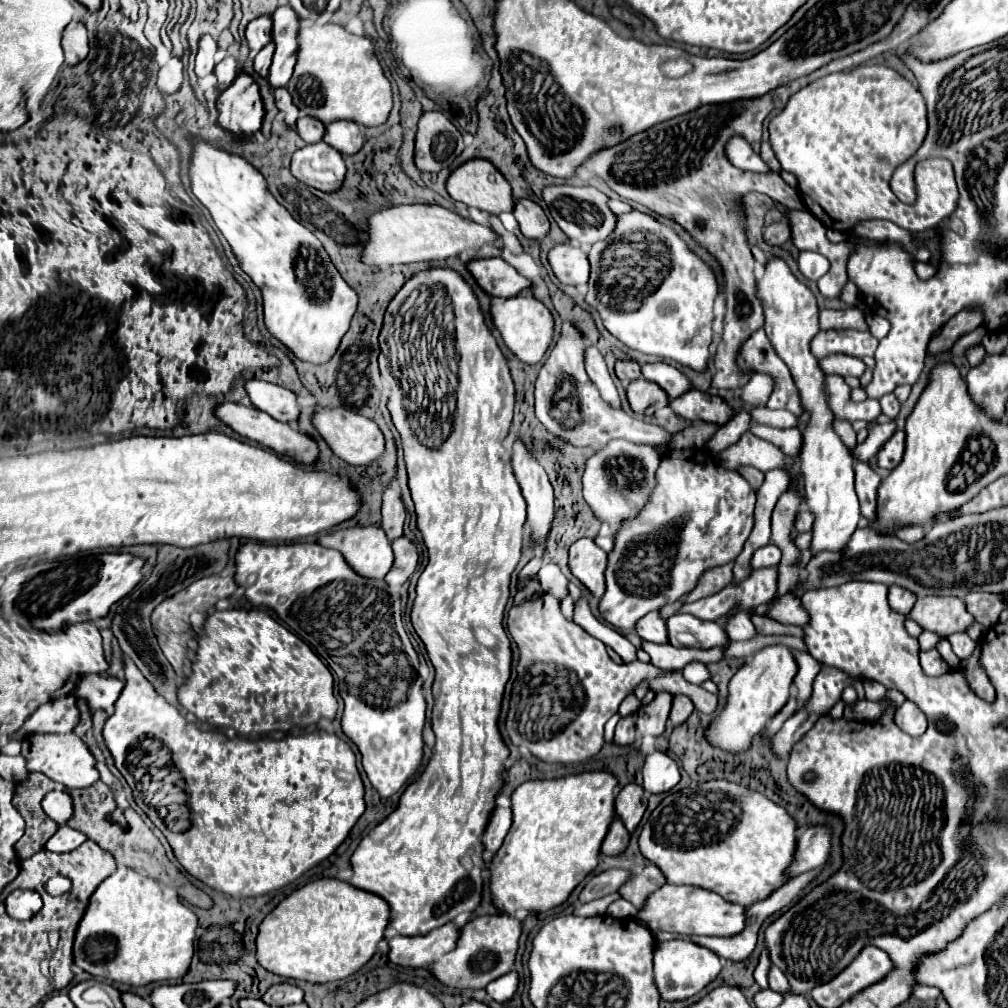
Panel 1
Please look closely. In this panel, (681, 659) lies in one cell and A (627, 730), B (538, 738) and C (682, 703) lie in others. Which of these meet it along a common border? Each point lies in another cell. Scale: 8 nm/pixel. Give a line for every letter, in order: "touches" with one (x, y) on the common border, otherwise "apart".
A: apart
B: touches (664, 669)
C: apart

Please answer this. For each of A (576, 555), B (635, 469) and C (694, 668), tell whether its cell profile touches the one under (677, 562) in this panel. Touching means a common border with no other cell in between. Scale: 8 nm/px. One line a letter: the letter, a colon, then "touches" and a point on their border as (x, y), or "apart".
A: touches (604, 576)
B: touches (645, 501)
C: apart

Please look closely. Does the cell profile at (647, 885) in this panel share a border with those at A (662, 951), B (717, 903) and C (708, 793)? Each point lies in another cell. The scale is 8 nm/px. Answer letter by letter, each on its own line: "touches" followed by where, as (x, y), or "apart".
A: apart
B: touches (651, 893)
C: touches (659, 870)

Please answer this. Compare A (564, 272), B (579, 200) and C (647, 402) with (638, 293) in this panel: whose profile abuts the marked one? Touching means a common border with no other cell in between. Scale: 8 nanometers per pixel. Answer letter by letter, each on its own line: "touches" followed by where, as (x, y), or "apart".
A: touches (587, 259)
B: touches (610, 232)
C: apart

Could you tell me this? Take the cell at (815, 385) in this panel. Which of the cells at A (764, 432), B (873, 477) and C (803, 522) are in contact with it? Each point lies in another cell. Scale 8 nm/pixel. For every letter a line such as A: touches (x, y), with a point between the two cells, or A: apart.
A: touches (801, 444)
B: touches (855, 489)
C: touches (812, 515)

